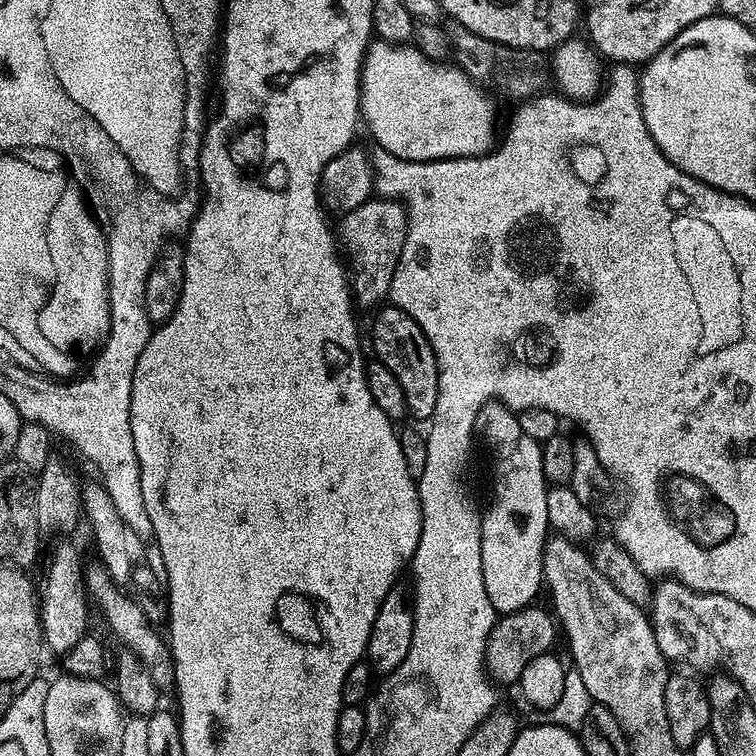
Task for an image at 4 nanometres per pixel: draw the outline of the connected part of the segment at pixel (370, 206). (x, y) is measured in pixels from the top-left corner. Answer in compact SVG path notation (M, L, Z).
M370 198L362 206L343 213L339 220L338 244L344 247L343 255L350 273L350 291L359 307L361 304L364 308L375 309L381 303L379 300L388 296L392 285L394 270L398 266L398 258L408 233L407 213L395 200Z

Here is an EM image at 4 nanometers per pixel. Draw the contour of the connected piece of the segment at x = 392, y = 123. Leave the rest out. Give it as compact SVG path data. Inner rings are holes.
M376 38L364 51L364 63L360 65L360 115L363 123L368 123L368 132L376 139L375 143L403 160L454 160L462 156L483 156L491 152L497 143L498 132L496 136L496 104L487 95L491 96L481 85L471 80L463 68L452 62L432 60L426 54L419 52L411 43L391 44Z

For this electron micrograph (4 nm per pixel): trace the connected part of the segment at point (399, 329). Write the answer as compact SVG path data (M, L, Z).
M395 306L381 307L375 313L376 321L372 324L372 348L375 359L380 360L398 383L402 386L402 394L406 394L407 415L417 416L423 422L431 421L434 414L434 402L438 402L438 362L434 358L434 350L422 334L422 326L410 318L402 309Z

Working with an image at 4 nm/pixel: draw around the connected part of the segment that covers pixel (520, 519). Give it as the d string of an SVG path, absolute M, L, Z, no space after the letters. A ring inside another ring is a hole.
M489 402L487 404L484 404L482 406L482 410L478 414L478 418L476 419L476 427L475 431L478 433L479 439L480 436L482 439L484 439L484 444L486 447L488 447L488 452L490 455L492 455L492 501L488 504L488 509L483 509L482 512L482 519L480 522L480 533L482 534L482 582L486 582L486 594L490 598L490 606L494 606L494 610L497 612L497 614L507 614L509 612L517 612L518 610L522 610L523 608L529 607L533 603L532 600L535 598L536 595L539 594L540 588L542 592L542 585L544 584L544 543L548 541L550 538L550 525L548 522L548 511L546 510L546 498L548 497L548 490L549 490L549 482L544 477L544 471L542 470L542 445L538 443L537 440L534 438L530 438L527 436L527 434L522 434L522 426L520 425L520 417L517 415L517 413L513 412L511 408L508 408L505 406L505 404L499 403L499 402Z

